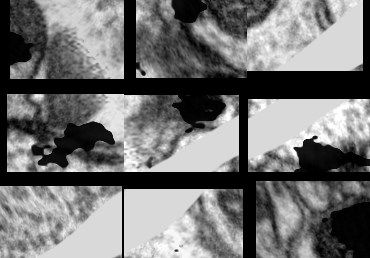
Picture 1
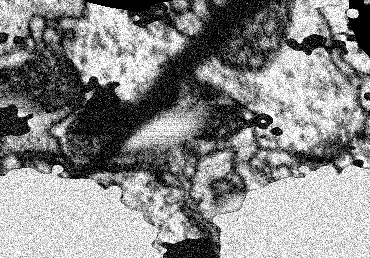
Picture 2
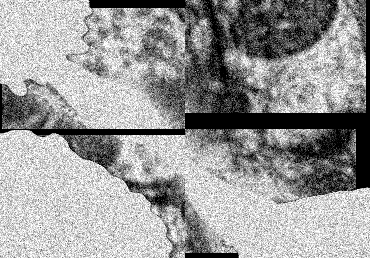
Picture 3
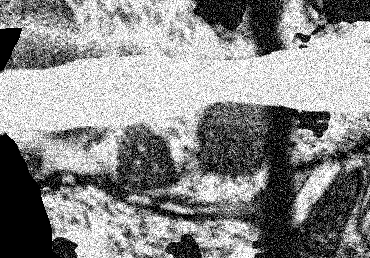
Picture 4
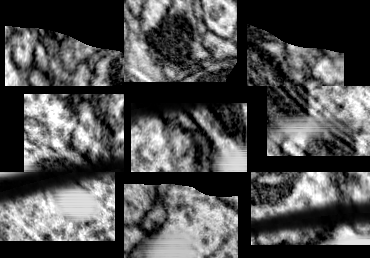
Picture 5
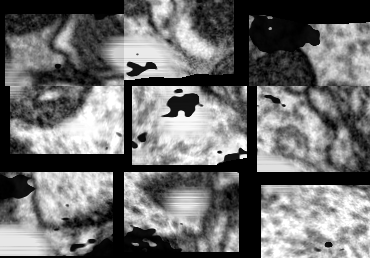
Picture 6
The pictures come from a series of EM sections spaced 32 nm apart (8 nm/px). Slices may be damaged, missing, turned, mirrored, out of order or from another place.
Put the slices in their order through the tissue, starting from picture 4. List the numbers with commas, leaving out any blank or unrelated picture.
4, 5, 6, 3, 1, 2

